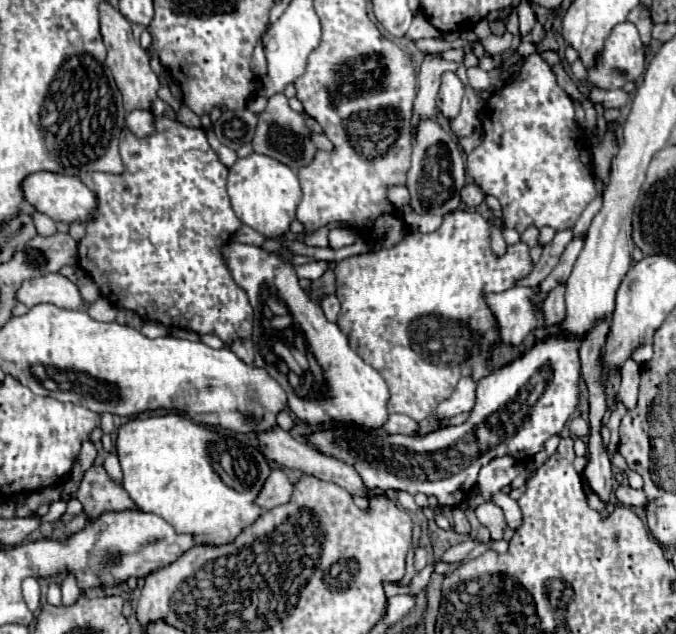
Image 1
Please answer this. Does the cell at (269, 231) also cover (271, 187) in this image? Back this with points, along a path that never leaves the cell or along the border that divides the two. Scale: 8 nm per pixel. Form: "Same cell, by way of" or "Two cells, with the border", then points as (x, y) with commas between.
Same cell, by way of (274, 200)

